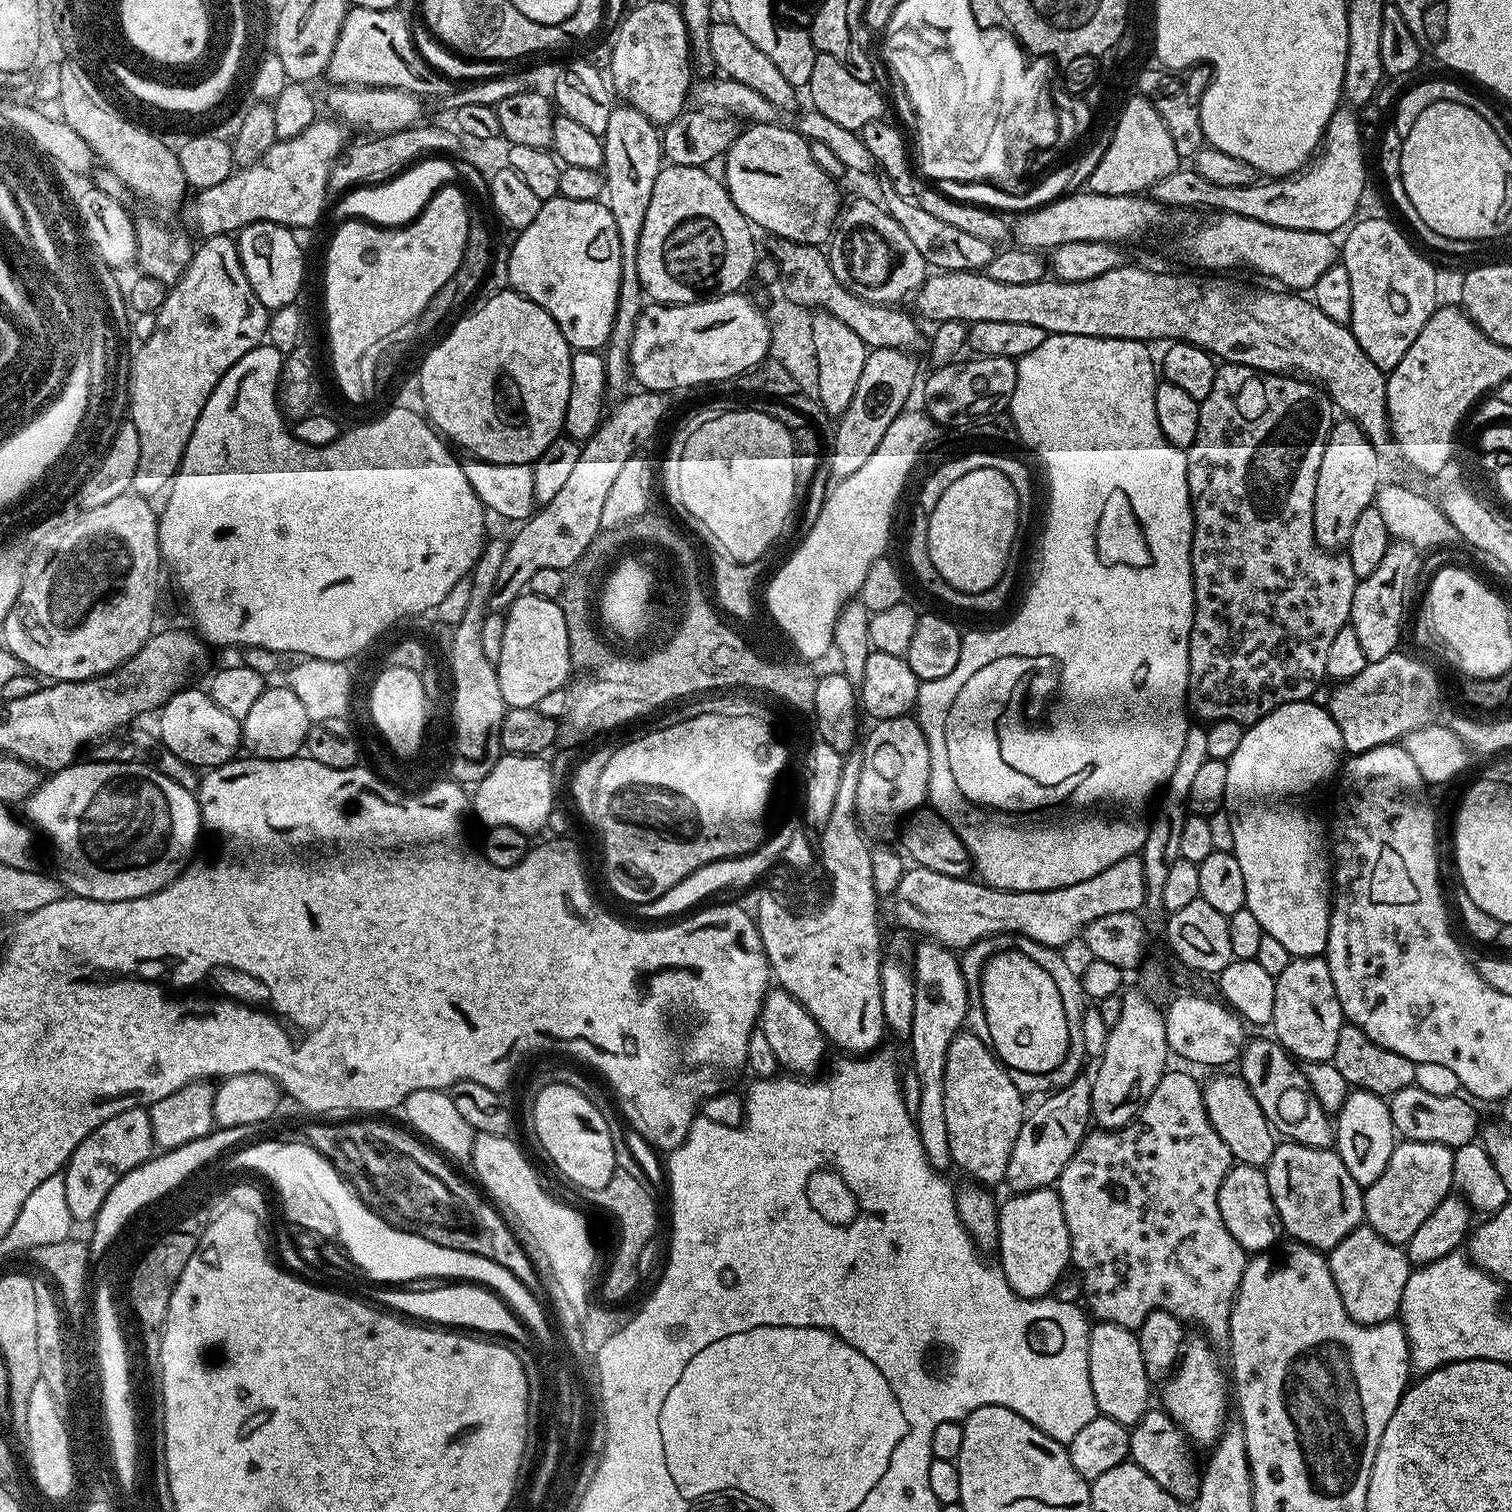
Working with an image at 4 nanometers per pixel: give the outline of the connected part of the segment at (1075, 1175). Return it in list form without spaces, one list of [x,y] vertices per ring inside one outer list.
[[[1165,1071],[1158,1086],[1154,1086],[1154,1094],[1150,1094],[1150,1098],[1146,1098],[1146,1106],[1142,1106],[1140,1113],[1129,1124],[1111,1130],[1089,1131],[1073,1157],[1066,1163],[1054,1187],[1060,1193],[1062,1214],[1066,1214],[1066,1230],[1070,1234],[1070,1246],[1072,1247],[1071,1263],[1074,1265],[1075,1271],[1079,1272],[1084,1279],[1082,1300],[1087,1311],[1093,1317],[1096,1315],[1097,1321],[1139,1330],[1142,1322],[1146,1322],[1150,1313],[1166,1310],[1170,1314],[1174,1314],[1181,1322],[1187,1322],[1189,1325],[1191,1325],[1190,1323],[1197,1324],[1201,1328],[1197,1329],[1209,1341],[1221,1340],[1224,1342],[1228,1338],[1230,1314],[1232,1304],[1236,1301],[1236,1291],[1242,1282],[1242,1274],[1249,1261],[1244,1248],[1238,1246],[1238,1242],[1234,1242],[1230,1230],[1226,1230],[1226,1222],[1222,1222],[1222,1214],[1218,1210],[1218,1190],[1222,1186],[1222,1178],[1226,1178],[1226,1174],[1234,1167],[1234,1161],[1230,1150],[1226,1150],[1226,1142],[1222,1142],[1222,1138],[1218,1138],[1214,1126],[1210,1126],[1201,1081],[1196,1081],[1188,1072],[1172,1071]]]

